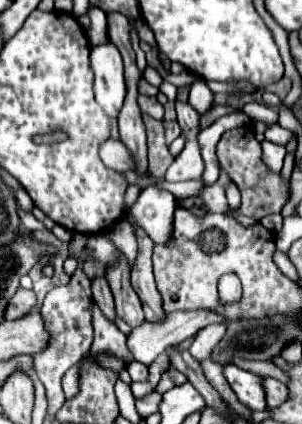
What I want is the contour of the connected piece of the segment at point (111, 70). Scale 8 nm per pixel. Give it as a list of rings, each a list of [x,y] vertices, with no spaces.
[[[114,44],[96,46],[90,50],[90,62],[96,76],[94,78],[96,102],[110,118],[118,118],[126,96],[122,56]]]

